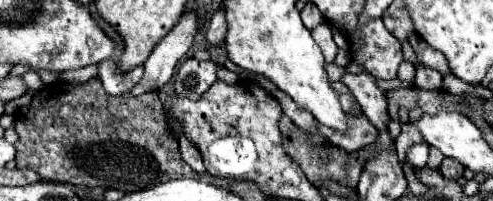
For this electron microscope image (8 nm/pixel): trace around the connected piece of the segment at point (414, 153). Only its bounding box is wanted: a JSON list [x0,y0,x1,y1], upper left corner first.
[406,144,428,172]

